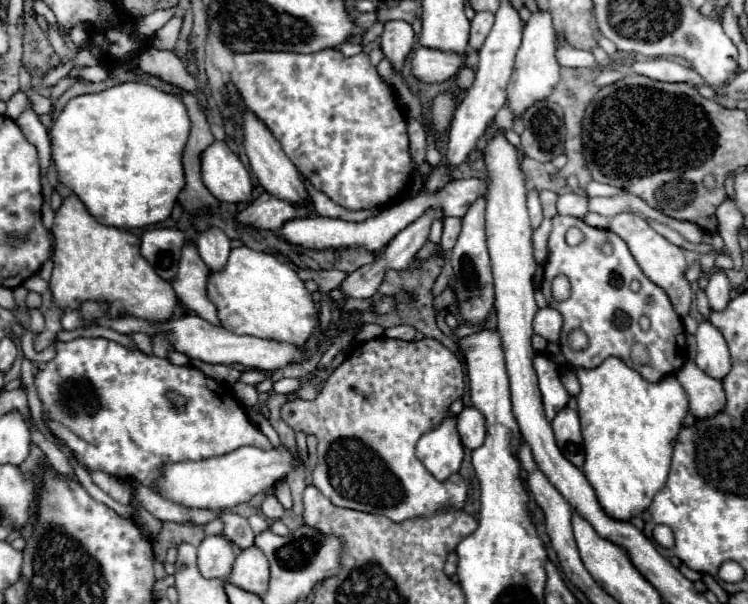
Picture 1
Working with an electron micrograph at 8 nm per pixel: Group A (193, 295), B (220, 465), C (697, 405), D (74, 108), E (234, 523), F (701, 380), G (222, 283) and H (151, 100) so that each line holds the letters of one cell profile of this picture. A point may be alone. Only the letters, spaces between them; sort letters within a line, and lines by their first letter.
A
B
C F
D H
E
G

